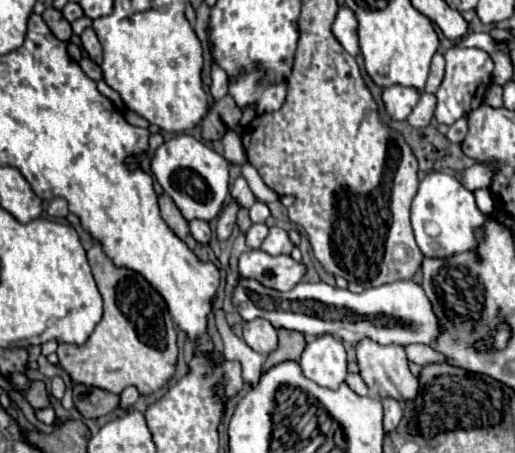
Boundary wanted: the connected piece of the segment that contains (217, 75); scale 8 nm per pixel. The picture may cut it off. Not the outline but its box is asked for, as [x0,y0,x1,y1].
[211,61,227,101]

